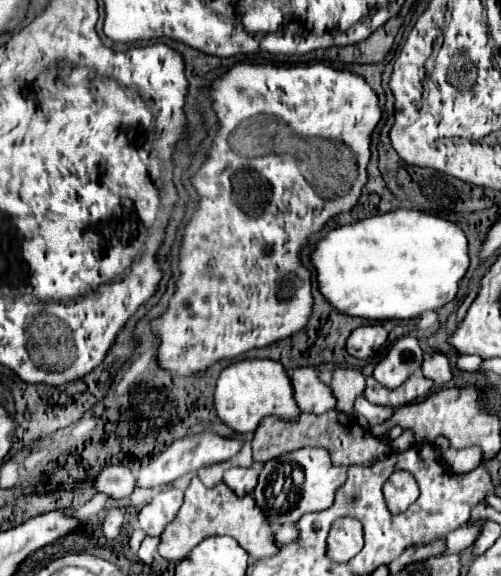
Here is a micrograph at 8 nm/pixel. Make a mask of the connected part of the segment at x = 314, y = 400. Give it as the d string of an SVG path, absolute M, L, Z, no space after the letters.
M295 368L291 372L291 380L295 390L295 400L301 412L323 414L335 408L335 394L323 380L319 380L315 368Z

